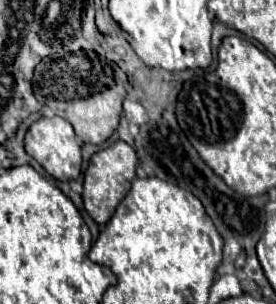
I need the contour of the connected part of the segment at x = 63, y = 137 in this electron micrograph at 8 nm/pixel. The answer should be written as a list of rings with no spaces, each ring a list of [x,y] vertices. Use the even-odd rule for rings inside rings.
[[[43,117],[35,121],[25,135],[25,151],[55,179],[71,181],[81,175],[81,141],[77,139],[71,123],[63,117]]]

